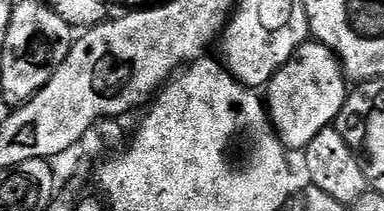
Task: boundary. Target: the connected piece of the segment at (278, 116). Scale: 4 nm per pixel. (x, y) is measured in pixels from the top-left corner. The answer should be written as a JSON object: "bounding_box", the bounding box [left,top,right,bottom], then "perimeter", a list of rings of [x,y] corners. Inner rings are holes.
{"bounding_box":[266,41,350,149],"perimeter":[[[307,41],[297,48],[292,59],[266,84],[267,91],[268,117],[276,134],[284,142],[285,148],[303,149],[325,127],[333,124],[348,99],[350,87],[346,82],[344,68],[340,66],[334,52],[324,43]]]}

